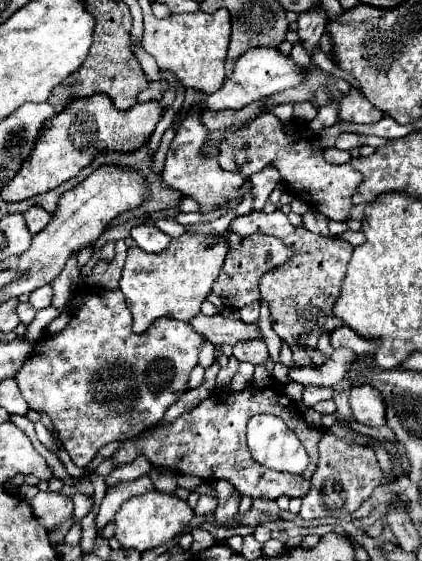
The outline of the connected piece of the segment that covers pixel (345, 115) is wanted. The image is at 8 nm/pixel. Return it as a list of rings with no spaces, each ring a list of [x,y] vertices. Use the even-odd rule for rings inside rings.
[[[352,89],[342,101],[340,101],[340,121],[346,123],[376,123],[384,117],[382,111],[376,111],[372,103],[368,103],[366,97],[362,97],[356,89]]]

